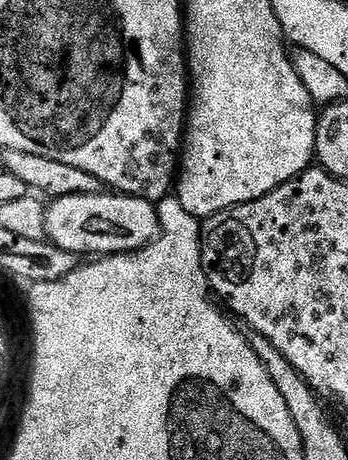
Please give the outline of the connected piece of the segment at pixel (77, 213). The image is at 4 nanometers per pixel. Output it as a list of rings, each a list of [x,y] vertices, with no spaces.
[[[104,194],[101,196],[70,196],[60,200],[51,200],[47,204],[47,240],[61,250],[76,254],[88,252],[88,257],[99,258],[104,254],[126,254],[138,252],[151,243],[160,233],[159,210],[150,200],[122,194]]]

